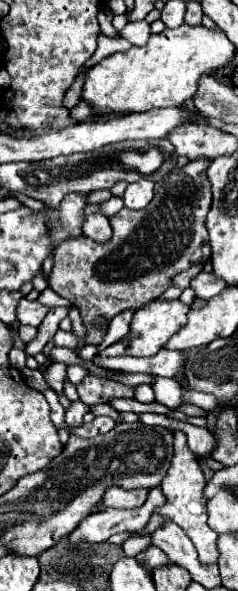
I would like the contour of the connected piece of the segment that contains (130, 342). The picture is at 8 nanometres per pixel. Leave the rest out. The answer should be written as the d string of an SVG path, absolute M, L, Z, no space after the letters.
M178 299L176 301L150 301L148 305L140 307L136 313L134 313L134 319L130 323L130 333L112 343L110 347L102 349L100 351L100 357L126 357L126 355L132 355L132 357L152 357L156 355L160 349L164 349L164 345L168 343L168 339L180 329L186 325L186 313L190 311L188 305L182 305Z

